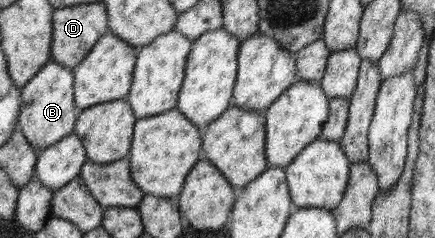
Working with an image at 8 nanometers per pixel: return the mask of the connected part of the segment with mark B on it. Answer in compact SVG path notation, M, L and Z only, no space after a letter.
M50 60L20 88L20 94L22 98L18 117L19 127L31 148L41 151L58 143L63 137L73 134L79 112L74 102L72 69Z

